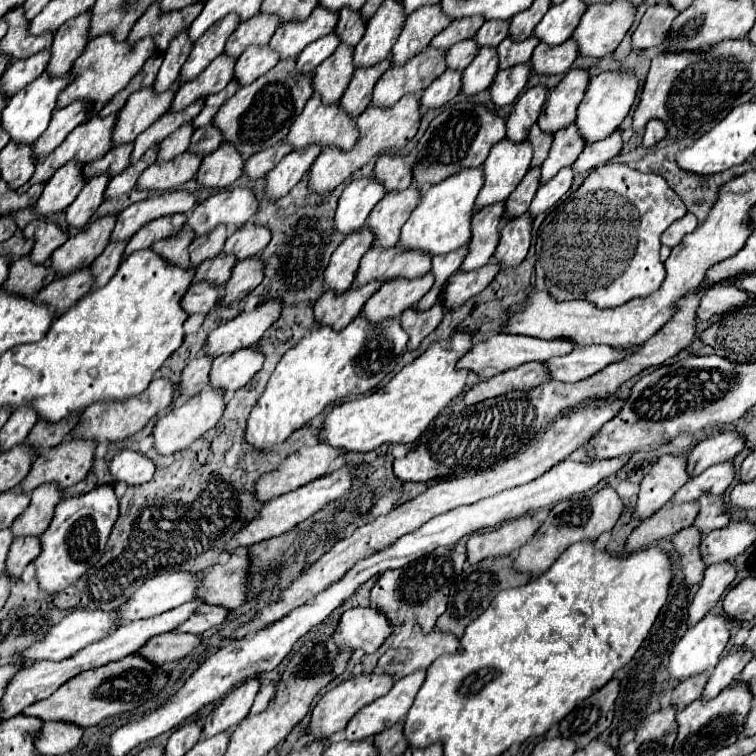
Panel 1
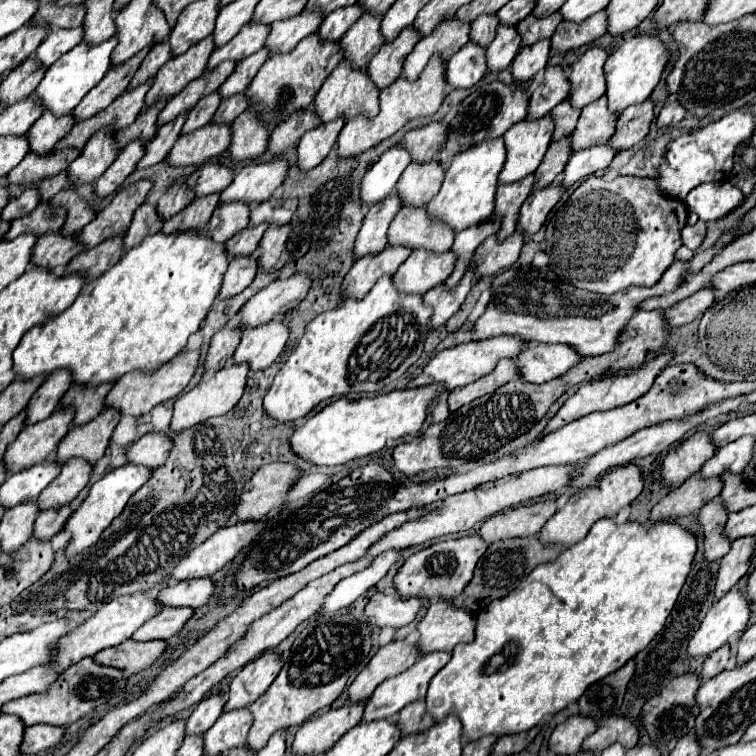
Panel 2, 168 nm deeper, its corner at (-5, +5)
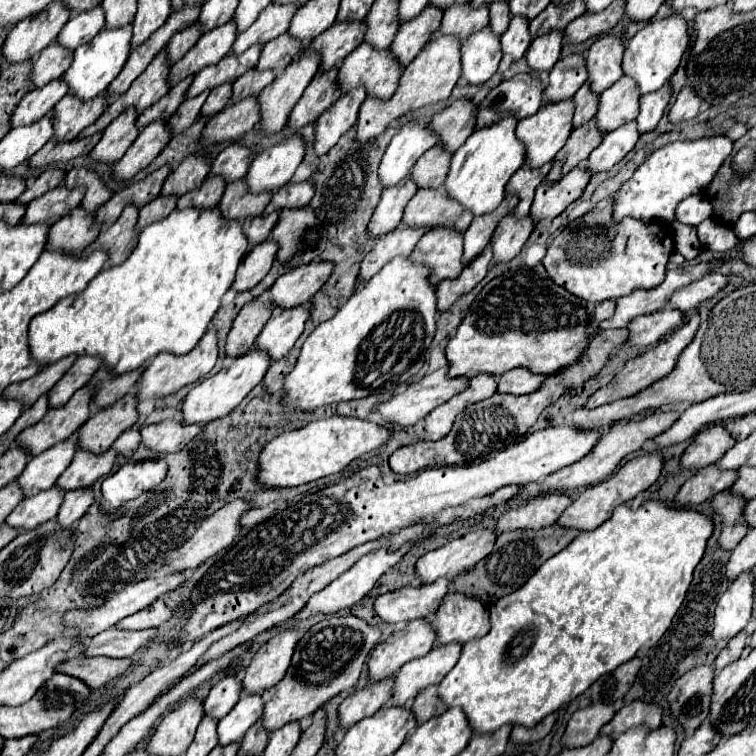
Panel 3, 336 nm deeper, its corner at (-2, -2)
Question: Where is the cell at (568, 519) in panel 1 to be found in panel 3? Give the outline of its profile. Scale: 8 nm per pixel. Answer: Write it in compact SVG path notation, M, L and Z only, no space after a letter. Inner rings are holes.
M639 455L639 457L633 457L629 459L625 465L621 465L611 477L603 479L601 483L597 485L591 485L587 487L571 505L569 509L565 509L565 513L561 515L561 519L557 521L559 525L565 525L565 527L571 527L571 529L579 529L579 531L591 531L595 527L599 527L605 519L609 519L613 515L613 509L617 505L623 505L627 501L631 501L637 493L645 491L647 487L651 487L659 475L661 475L661 469L663 469L663 459L659 455Z

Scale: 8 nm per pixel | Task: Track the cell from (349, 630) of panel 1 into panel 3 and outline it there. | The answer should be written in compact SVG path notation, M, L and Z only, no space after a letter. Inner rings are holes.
M441 577L429 585L407 585L403 589L381 595L375 601L375 611L383 621L407 623L417 617L427 617L437 611L437 605L447 595L449 579Z

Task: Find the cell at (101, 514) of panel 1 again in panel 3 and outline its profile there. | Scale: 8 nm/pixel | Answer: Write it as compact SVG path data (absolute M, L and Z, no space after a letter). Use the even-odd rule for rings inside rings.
M147 459L137 463L125 463L119 467L117 473L109 475L103 485L101 493L103 499L109 501L109 509L115 511L121 503L139 497L143 491L157 487L167 475L167 463L163 459Z

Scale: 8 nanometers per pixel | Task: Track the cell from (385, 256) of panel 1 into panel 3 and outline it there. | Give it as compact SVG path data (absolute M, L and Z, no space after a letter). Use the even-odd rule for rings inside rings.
M419 189L413 199L409 201L401 225L409 227L451 227L459 233L465 233L469 223L473 219L473 213L467 209L461 209L455 201L449 201L449 195L445 189Z

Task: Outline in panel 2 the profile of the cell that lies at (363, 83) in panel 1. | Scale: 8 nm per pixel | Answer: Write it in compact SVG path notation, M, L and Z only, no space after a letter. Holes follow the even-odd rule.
M406 28L394 42L382 46L380 52L370 60L366 74L376 84L378 90L390 86L400 78L402 64L418 40L420 40L418 32L414 28Z

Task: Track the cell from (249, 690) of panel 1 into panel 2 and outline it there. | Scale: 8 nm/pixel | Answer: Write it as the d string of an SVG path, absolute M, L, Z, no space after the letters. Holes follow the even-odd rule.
M266 652L264 656L252 660L246 664L232 680L228 702L224 706L224 712L248 708L260 694L268 690L268 686L274 682L274 678L280 672L280 658L272 652Z

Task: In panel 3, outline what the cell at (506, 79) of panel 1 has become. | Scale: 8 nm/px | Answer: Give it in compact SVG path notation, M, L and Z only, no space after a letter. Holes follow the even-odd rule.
M553 31L533 39L525 55L529 67L533 71L551 71L561 55L561 47L563 47L563 31Z

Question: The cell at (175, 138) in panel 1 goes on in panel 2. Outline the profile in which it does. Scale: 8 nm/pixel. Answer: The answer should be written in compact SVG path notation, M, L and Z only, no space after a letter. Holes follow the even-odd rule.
M210 94L210 96L204 96L190 112L188 112L188 118L182 126L182 134L190 134L198 128L202 128L204 124L208 124L216 112L220 104L220 96L218 94Z

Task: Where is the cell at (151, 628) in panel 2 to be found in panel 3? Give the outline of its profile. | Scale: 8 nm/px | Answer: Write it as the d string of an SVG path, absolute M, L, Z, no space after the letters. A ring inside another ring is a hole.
M107 629L105 633L99 633L85 645L85 657L131 657L139 647L147 645L147 641L155 635L157 629L145 629L145 631L119 631L119 629Z

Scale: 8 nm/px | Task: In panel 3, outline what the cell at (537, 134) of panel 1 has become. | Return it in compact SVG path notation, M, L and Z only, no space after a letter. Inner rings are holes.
M587 81L573 99L575 99L575 103L577 103L575 117L573 117L573 125L579 127L579 125L583 125L585 121L589 121L591 117L595 117L599 95L595 95L595 93L589 89L589 81Z

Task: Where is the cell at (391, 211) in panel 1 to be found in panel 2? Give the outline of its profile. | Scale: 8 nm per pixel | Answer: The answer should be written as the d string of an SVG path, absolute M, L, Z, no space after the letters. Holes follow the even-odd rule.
M436 160L428 164L412 162L400 176L396 184L396 194L402 200L402 206L422 208L426 206L440 190L444 180L444 166Z

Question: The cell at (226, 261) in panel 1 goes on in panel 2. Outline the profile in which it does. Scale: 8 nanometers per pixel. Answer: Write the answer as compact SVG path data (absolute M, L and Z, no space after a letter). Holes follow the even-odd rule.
M260 224L256 228L244 228L242 232L238 232L234 238L230 238L226 242L226 252L228 256L236 258L236 256L252 256L258 248L258 242L262 238L262 234L266 232L266 224Z

